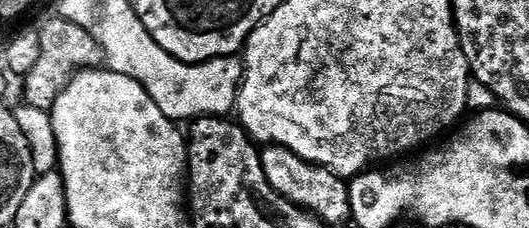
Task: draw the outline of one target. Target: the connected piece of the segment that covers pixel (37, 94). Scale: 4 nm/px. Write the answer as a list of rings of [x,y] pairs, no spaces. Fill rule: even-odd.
[[[54,18],[44,28],[38,29],[41,42],[41,54],[37,56],[37,63],[33,70],[22,77],[23,100],[37,110],[50,112],[57,98],[65,90],[67,83],[72,80],[76,72],[88,68],[97,68],[104,63],[103,51],[99,49],[98,42],[89,35],[81,26],[62,18]]]

